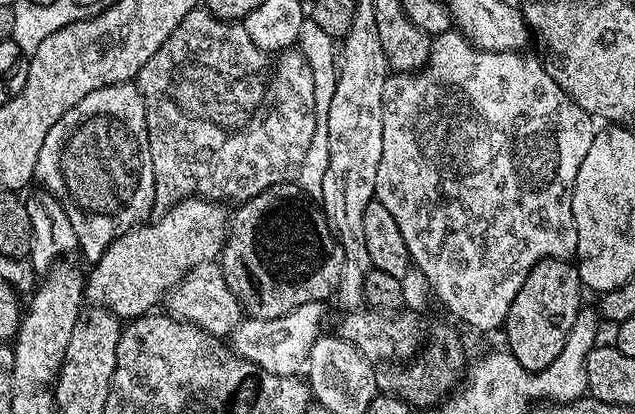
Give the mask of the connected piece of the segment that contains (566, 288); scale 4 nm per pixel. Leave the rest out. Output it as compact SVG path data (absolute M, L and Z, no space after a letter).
M553 257L542 259L528 273L524 285L520 285L520 293L516 293L508 309L504 324L505 346L525 371L537 373L548 369L548 365L560 357L568 329L572 329L572 321L576 321L584 306L582 294L582 278L573 262Z

